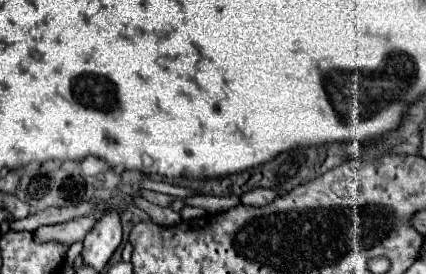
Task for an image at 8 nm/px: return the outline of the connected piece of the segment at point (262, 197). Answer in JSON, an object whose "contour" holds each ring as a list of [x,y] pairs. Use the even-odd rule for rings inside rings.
{"contour":[[[258,188],[258,190],[252,190],[252,192],[246,192],[242,194],[242,204],[244,206],[266,206],[270,204],[278,194],[274,190],[268,190],[268,188]]]}

